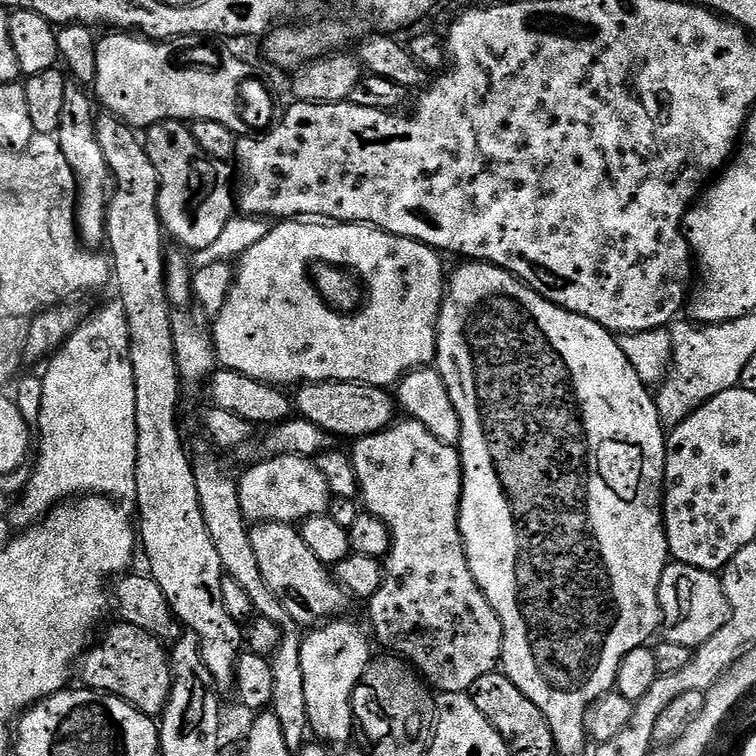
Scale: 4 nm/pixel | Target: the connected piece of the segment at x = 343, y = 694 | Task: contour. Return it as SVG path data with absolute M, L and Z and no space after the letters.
M324 622L311 629L302 642L302 679L306 682L306 714L311 735L325 745L344 744L354 734L352 713L352 695L359 686L364 671L370 661L368 640L360 633L356 624L340 624L344 622Z

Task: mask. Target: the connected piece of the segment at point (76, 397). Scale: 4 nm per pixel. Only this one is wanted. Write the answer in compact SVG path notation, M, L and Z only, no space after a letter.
M112 302L89 320L87 317L47 364L44 385L40 388L40 453L36 456L36 469L24 488L24 497L17 504L15 501L6 514L12 530L32 528L53 508L85 494L128 500L124 502L136 498L136 391L134 366L130 366L130 330L124 307Z

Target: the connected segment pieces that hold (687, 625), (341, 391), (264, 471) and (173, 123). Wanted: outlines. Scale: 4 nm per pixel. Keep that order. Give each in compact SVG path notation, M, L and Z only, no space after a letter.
M669 562L664 568L662 582L658 586L660 603L660 628L663 639L669 644L701 648L728 620L730 611L724 581L717 573L698 570L698 566L686 566Z
M331 380L325 384L306 384L295 393L294 408L303 419L314 422L333 438L352 436L359 438L380 432L397 419L398 404L391 391L374 388L371 384L355 384Z
M275 456L250 467L239 477L239 500L245 519L251 523L298 524L312 516L325 515L332 495L315 461L302 456Z
M170 120L162 121L160 124L156 124L151 128L147 129L146 132L146 147L150 154L150 162L154 162L154 170L158 170L158 182L160 183L160 189L158 190L158 214L160 215L160 221L164 227L165 233L169 237L172 236L177 240L179 247L184 250L189 250L193 253L201 252L206 250L206 246L213 244L217 238L222 235L222 230L226 230L226 222L230 222L234 215L234 184L228 181L227 167L221 166L217 161L212 160L202 150L202 146L198 146L198 142L194 142L194 134L192 133L191 127L183 120Z

